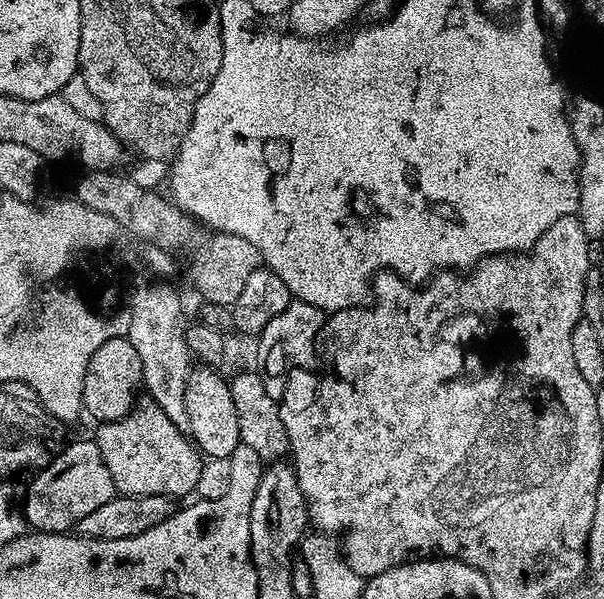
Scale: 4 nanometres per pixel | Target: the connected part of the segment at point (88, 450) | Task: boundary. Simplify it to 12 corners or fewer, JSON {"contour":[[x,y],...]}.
{"contour":[[93,439],[74,440],[24,488],[35,532],[77,529],[116,494]]}

